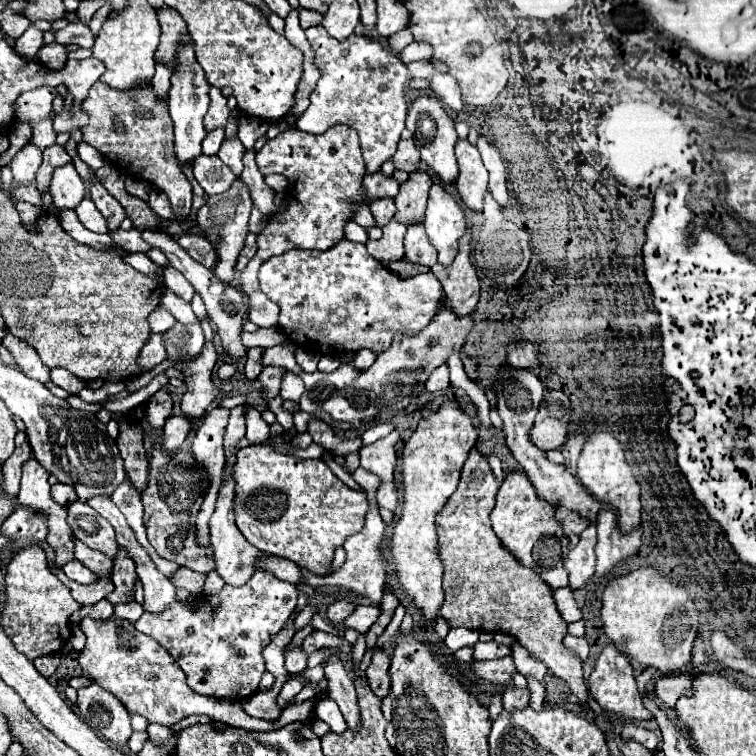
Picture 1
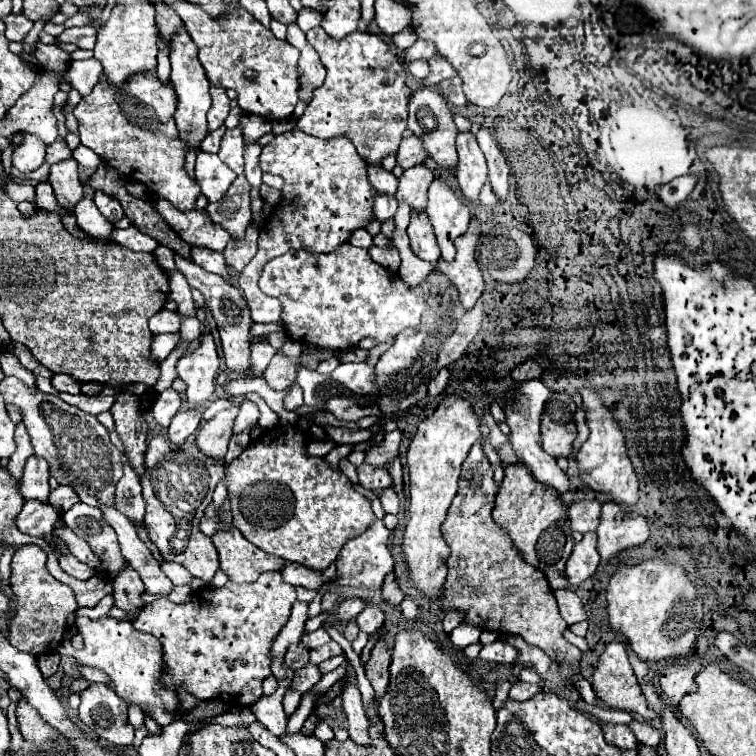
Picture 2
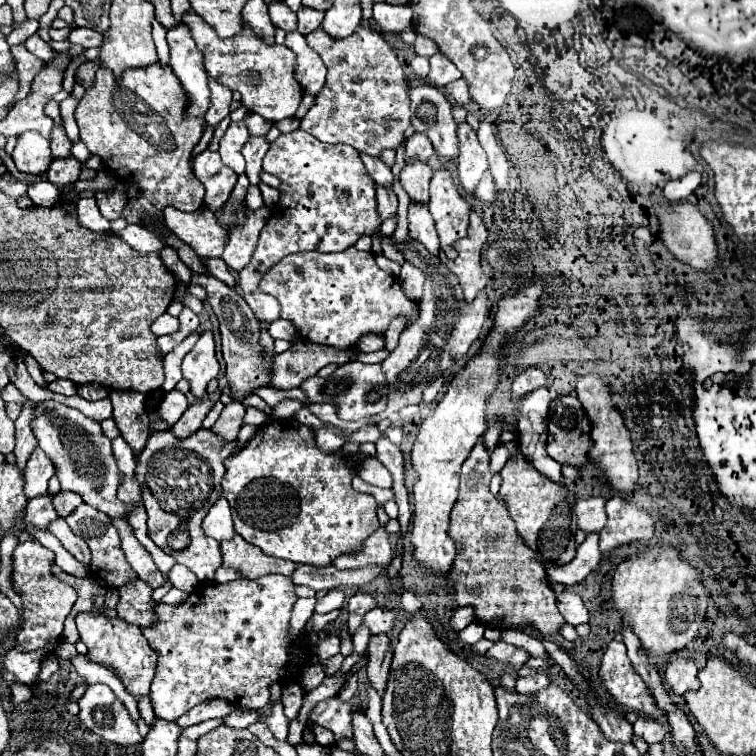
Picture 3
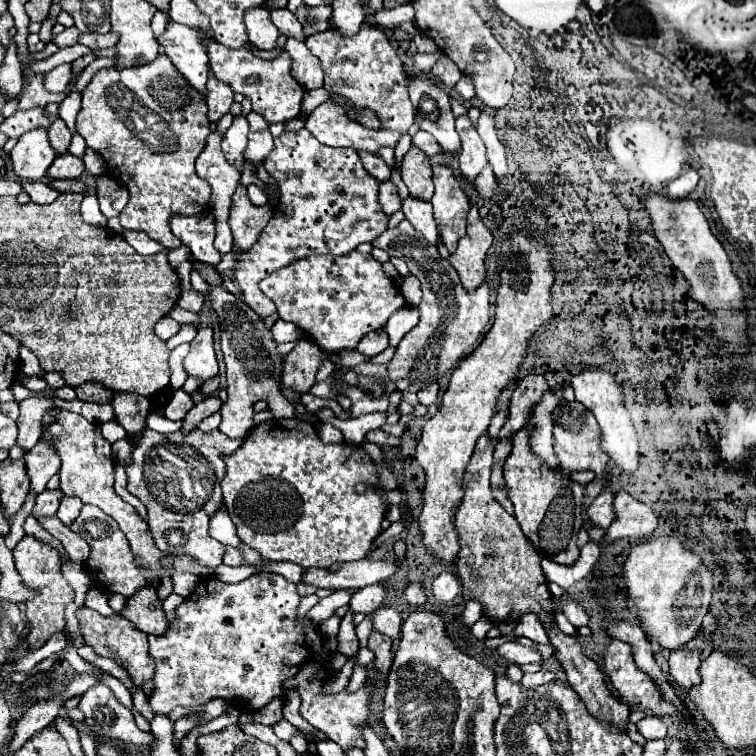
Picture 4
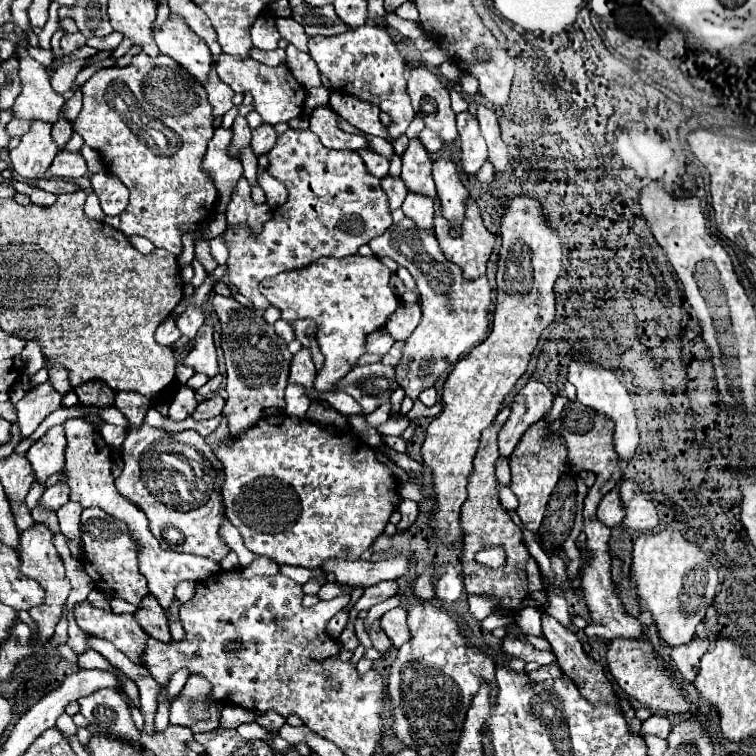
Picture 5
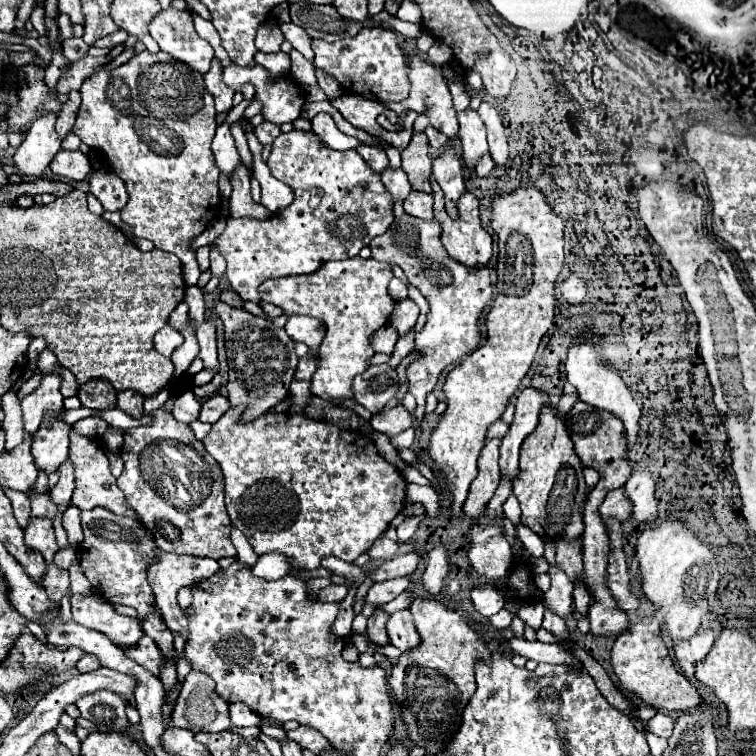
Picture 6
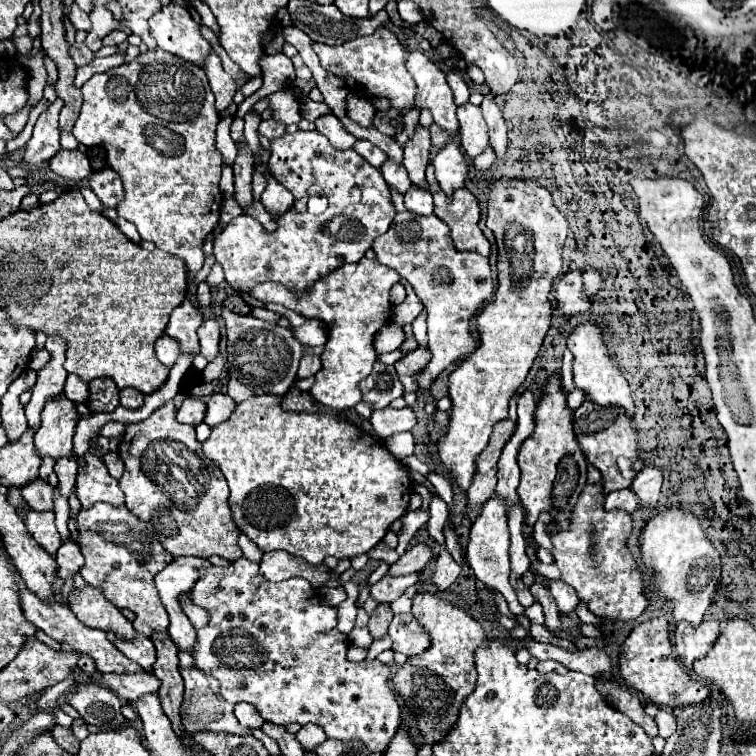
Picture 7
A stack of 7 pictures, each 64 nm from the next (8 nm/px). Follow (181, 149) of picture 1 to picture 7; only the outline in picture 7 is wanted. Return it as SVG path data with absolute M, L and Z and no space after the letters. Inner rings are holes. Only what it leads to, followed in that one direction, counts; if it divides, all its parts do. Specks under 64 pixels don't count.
M174 2L160 6L160 10L150 18L150 30L158 48L196 62L198 66L204 64L210 44L200 34L200 26L194 22L186 6L178 6Z

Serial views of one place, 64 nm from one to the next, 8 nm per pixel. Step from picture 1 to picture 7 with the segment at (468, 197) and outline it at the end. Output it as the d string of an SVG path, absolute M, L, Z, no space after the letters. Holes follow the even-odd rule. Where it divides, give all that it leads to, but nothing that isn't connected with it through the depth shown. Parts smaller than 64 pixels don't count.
M470 102L462 104L458 108L458 120L460 120L458 132L462 148L470 158L476 158L488 146L488 126L482 118L480 106L474 106Z

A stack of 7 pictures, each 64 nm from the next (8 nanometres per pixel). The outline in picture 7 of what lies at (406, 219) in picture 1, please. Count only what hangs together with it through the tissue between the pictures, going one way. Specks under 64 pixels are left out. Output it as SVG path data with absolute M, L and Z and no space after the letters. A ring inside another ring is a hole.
M416 126L414 134L410 136L410 140L406 142L404 146L404 166L408 170L408 176L412 180L414 186L420 186L420 188L426 188L426 176L424 176L424 170L426 170L426 164L430 162L430 130L424 128L424 126Z

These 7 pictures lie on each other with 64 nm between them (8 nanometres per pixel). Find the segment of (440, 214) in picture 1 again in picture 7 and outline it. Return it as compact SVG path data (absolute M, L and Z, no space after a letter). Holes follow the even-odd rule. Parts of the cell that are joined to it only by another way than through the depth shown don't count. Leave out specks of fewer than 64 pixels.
M448 142L434 158L436 180L440 182L446 194L452 194L456 188L462 188L468 178L468 158L464 156L460 144Z

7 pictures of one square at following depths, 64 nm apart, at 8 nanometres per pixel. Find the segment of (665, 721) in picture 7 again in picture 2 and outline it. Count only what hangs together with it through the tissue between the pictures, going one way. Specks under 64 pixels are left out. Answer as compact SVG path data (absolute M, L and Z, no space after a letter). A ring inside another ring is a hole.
M638 718L632 720L630 728L632 728L632 732L634 732L634 736L636 736L638 742L644 742L644 744L648 744L652 748L656 748L660 744L660 740L662 740L662 732L658 728L650 726L644 720L638 720Z

